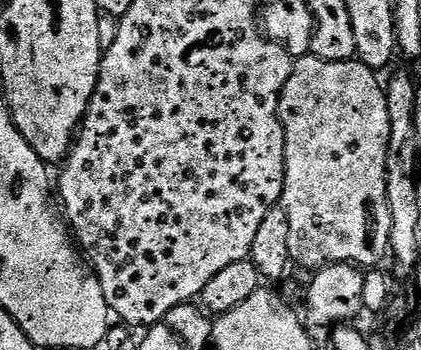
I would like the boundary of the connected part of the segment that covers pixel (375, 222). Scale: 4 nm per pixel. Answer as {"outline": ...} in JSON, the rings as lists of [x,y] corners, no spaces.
{"outline":[[[307,54],[295,63],[294,73],[284,86],[282,101],[278,104],[278,110],[282,113],[282,124],[286,127],[286,181],[280,204],[288,214],[290,259],[295,265],[303,264],[304,267],[310,268],[309,270],[325,268],[328,264],[378,266],[391,251],[392,214],[386,185],[386,164],[389,161],[391,138],[390,110],[386,101],[386,88],[378,85],[378,80],[374,76],[377,76],[375,69],[354,58],[344,61],[326,61],[316,55]]]}

